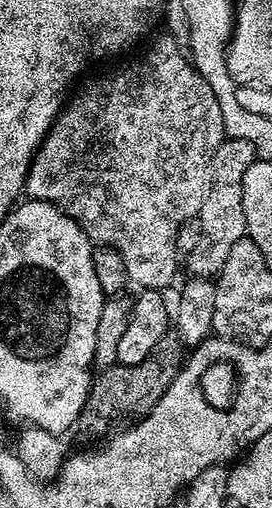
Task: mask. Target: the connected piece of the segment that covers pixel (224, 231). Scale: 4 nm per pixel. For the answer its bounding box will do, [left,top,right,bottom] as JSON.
[185,138,256,279]

